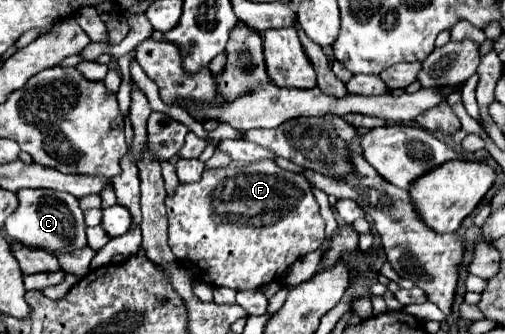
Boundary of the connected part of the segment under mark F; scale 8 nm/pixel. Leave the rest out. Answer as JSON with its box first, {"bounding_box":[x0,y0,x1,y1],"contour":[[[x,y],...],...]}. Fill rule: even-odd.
{"bounding_box":[164,159,326,291],"contour":[[[270,159],[256,163],[232,161],[228,167],[206,169],[198,183],[180,183],[174,195],[166,195],[164,205],[168,213],[168,245],[172,253],[180,265],[192,271],[194,281],[212,287],[242,291],[260,289],[272,281],[280,281],[294,261],[316,251],[326,237],[320,205],[312,195],[308,179],[280,169]]]}

